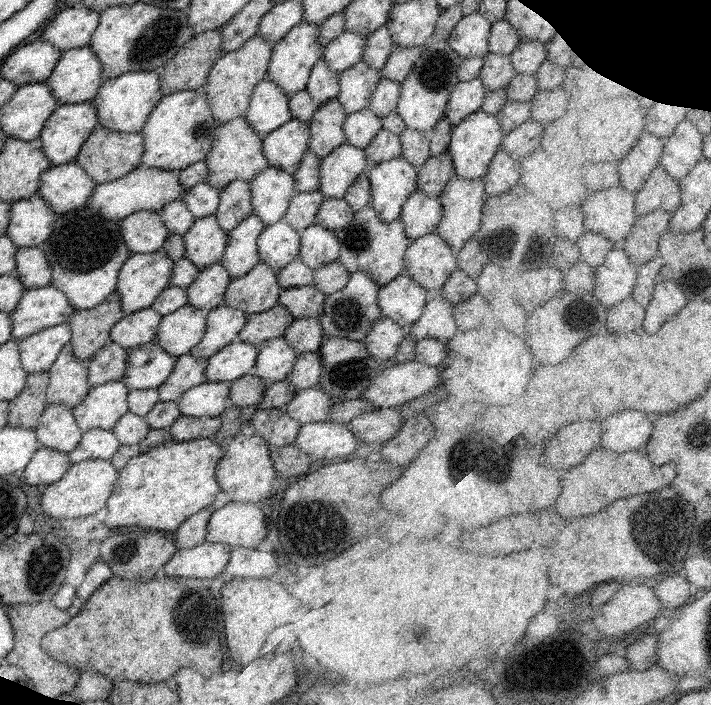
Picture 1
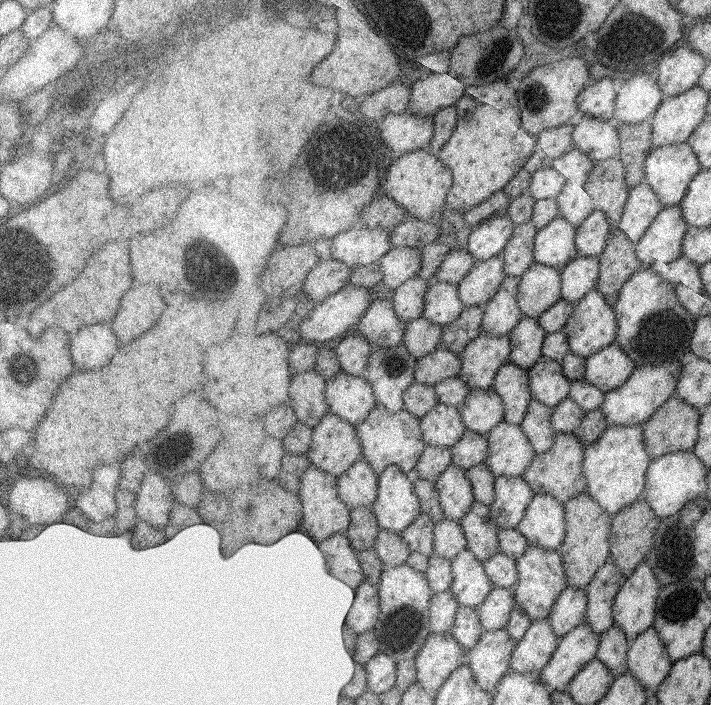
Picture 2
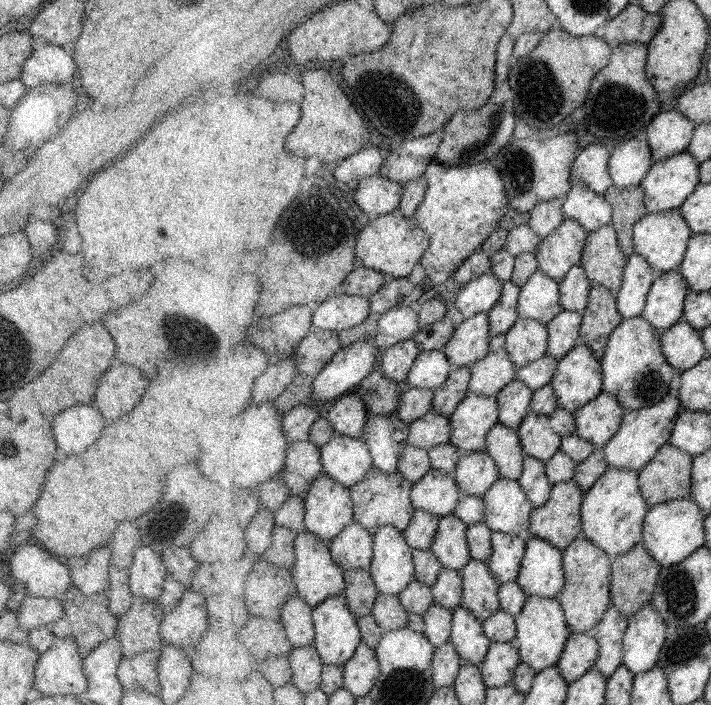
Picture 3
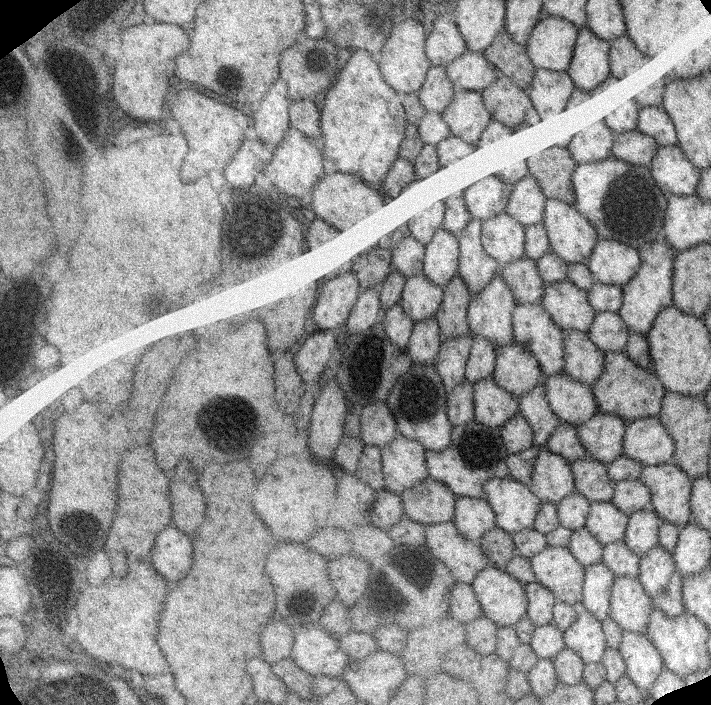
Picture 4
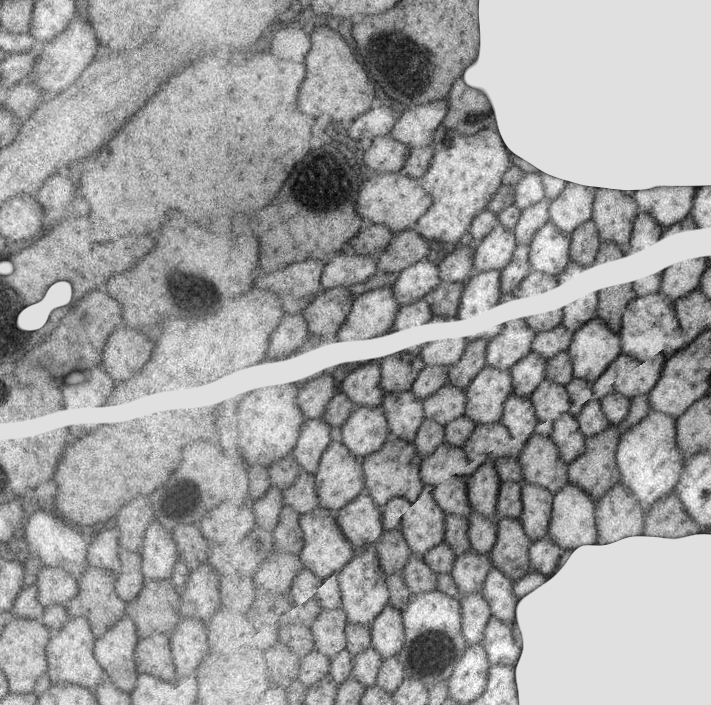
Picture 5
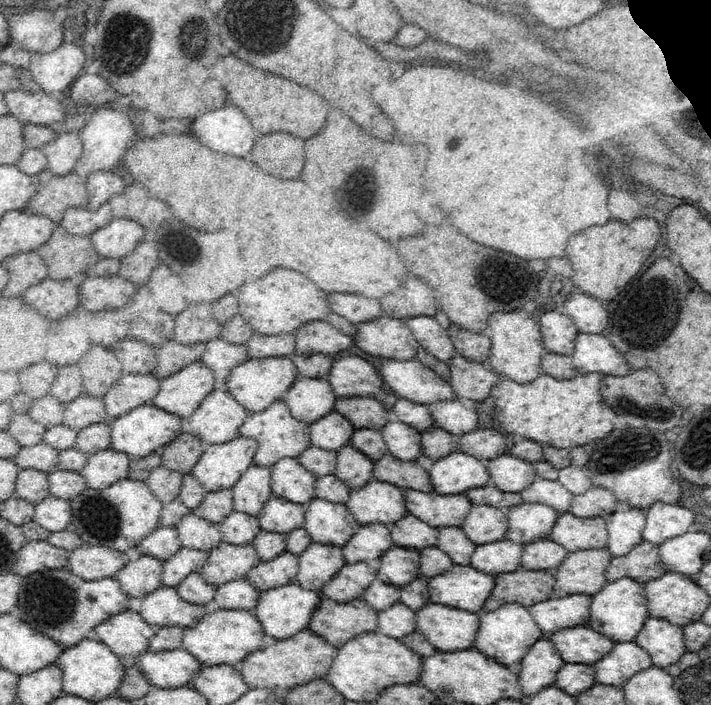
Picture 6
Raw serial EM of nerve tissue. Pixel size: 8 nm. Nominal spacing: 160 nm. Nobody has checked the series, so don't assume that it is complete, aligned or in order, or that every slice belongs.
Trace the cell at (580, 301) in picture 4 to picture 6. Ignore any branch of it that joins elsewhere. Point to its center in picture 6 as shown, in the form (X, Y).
(399, 568)

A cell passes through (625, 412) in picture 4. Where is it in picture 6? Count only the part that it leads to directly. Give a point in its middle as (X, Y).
(337, 626)

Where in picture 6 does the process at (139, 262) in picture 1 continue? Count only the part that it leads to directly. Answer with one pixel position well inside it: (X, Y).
(468, 592)

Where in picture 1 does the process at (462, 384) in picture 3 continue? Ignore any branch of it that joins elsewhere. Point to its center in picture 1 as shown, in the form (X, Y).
(270, 322)

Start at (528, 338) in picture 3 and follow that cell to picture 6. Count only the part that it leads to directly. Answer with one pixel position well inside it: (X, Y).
(484, 526)

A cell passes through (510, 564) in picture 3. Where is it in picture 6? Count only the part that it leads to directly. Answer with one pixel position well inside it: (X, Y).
(268, 576)

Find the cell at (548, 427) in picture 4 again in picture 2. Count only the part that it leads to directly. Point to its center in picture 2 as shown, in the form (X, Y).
(473, 450)

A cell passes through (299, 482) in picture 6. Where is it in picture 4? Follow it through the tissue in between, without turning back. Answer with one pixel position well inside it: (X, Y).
(494, 405)

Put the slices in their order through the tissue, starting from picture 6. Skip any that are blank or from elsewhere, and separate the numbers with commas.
6, 5, 3, 2, 1, 4

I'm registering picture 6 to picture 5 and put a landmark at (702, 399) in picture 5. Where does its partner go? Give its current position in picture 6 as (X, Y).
(425, 685)

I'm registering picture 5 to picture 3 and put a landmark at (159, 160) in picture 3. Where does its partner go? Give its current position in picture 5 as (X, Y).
(159, 116)

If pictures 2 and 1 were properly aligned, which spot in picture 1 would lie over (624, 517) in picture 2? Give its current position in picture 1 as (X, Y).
(175, 90)

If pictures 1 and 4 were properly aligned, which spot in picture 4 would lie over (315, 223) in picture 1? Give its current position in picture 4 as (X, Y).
(521, 416)

